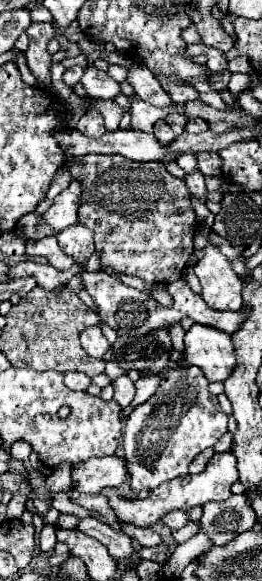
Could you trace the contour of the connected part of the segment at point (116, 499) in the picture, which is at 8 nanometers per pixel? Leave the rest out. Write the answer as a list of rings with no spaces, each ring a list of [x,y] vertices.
[[[216,453],[202,473],[198,473],[198,475],[184,475],[184,477],[178,477],[178,479],[170,479],[170,481],[162,483],[160,487],[156,487],[146,499],[138,499],[138,497],[136,499],[128,499],[128,497],[122,497],[116,487],[104,487],[100,493],[108,499],[110,507],[114,509],[116,517],[122,523],[132,523],[132,525],[140,525],[140,527],[152,527],[168,511],[174,511],[174,509],[190,511],[192,507],[204,505],[208,501],[224,501],[224,499],[228,499],[232,495],[230,487],[232,487],[232,483],[236,479],[238,479],[238,469],[236,469],[236,463],[234,463],[234,455],[232,453]]]

